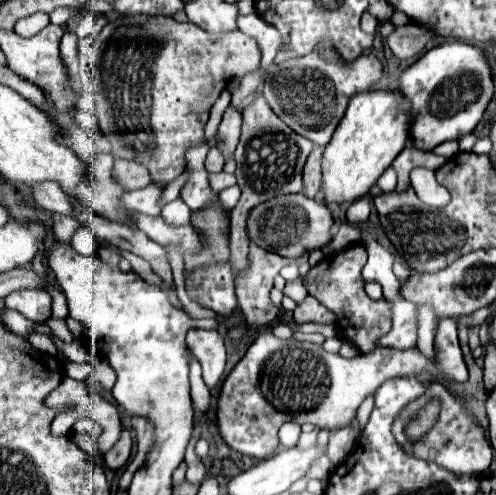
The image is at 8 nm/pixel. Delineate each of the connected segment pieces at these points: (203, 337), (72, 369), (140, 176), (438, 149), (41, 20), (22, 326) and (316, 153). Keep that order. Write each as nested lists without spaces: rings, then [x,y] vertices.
[[[191,328],[187,334],[187,346],[203,368],[205,384],[213,388],[221,380],[221,374],[225,368],[223,336],[217,330]]]
[[[69,362],[65,366],[66,376],[78,381],[85,381],[94,371],[94,364],[90,363]]]
[[[115,160],[113,180],[117,180],[117,184],[121,184],[127,190],[145,188],[151,182],[145,166],[137,164],[137,162],[129,162],[129,160]]]
[[[447,140],[447,142],[441,142],[439,146],[435,146],[433,152],[439,156],[445,156],[449,160],[459,152],[459,144],[457,144],[457,140]]]
[[[33,14],[29,18],[21,18],[15,24],[15,32],[21,36],[35,36],[37,32],[41,32],[45,26],[49,24],[49,16],[47,14]]]
[[[7,310],[7,312],[3,314],[3,320],[5,320],[5,324],[7,324],[15,334],[23,334],[23,336],[33,334],[33,332],[49,334],[49,328],[47,328],[47,326],[39,326],[39,324],[35,324],[35,322],[31,322],[31,320],[25,320],[25,316],[21,316],[19,312],[13,312],[13,310]]]
[[[315,146],[303,168],[303,188],[305,188],[303,192],[309,198],[315,198],[315,194],[321,190],[321,156],[323,148]]]

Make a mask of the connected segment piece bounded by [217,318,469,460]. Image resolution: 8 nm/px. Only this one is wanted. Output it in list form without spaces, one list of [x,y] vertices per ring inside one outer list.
[[[443,318],[435,330],[433,362],[421,350],[377,346],[369,354],[343,358],[329,354],[319,344],[299,342],[295,338],[279,340],[265,330],[249,346],[245,356],[223,380],[217,398],[217,428],[223,442],[243,456],[265,460],[279,448],[277,430],[283,422],[311,422],[321,430],[337,432],[349,426],[359,404],[391,378],[415,378],[419,382],[467,382],[467,366],[457,340],[457,322]]]

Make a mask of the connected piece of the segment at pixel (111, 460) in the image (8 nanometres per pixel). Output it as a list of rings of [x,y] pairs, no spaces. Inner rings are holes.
[[[123,426],[117,444],[103,456],[103,458],[105,458],[105,464],[107,464],[111,470],[121,470],[121,468],[127,464],[129,456],[131,456],[131,448],[133,448],[131,430]]]

